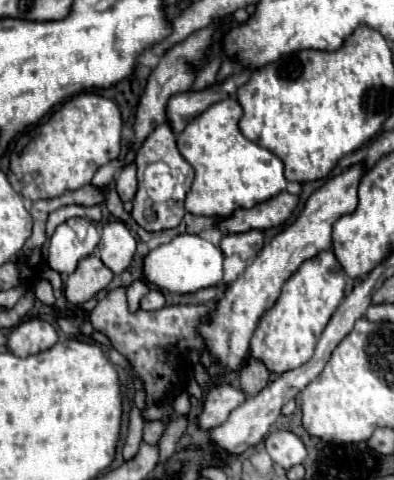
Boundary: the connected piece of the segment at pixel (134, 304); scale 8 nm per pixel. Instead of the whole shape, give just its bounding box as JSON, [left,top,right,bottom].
[127,279,149,313]

